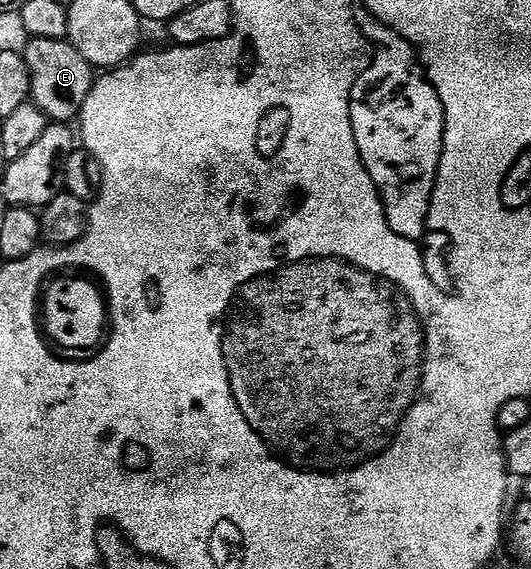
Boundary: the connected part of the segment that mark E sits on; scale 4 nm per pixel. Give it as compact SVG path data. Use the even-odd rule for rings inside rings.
M30 38L24 57L30 73L30 97L54 124L70 124L81 115L84 100L96 81L95 67L91 66L80 52L66 40Z

